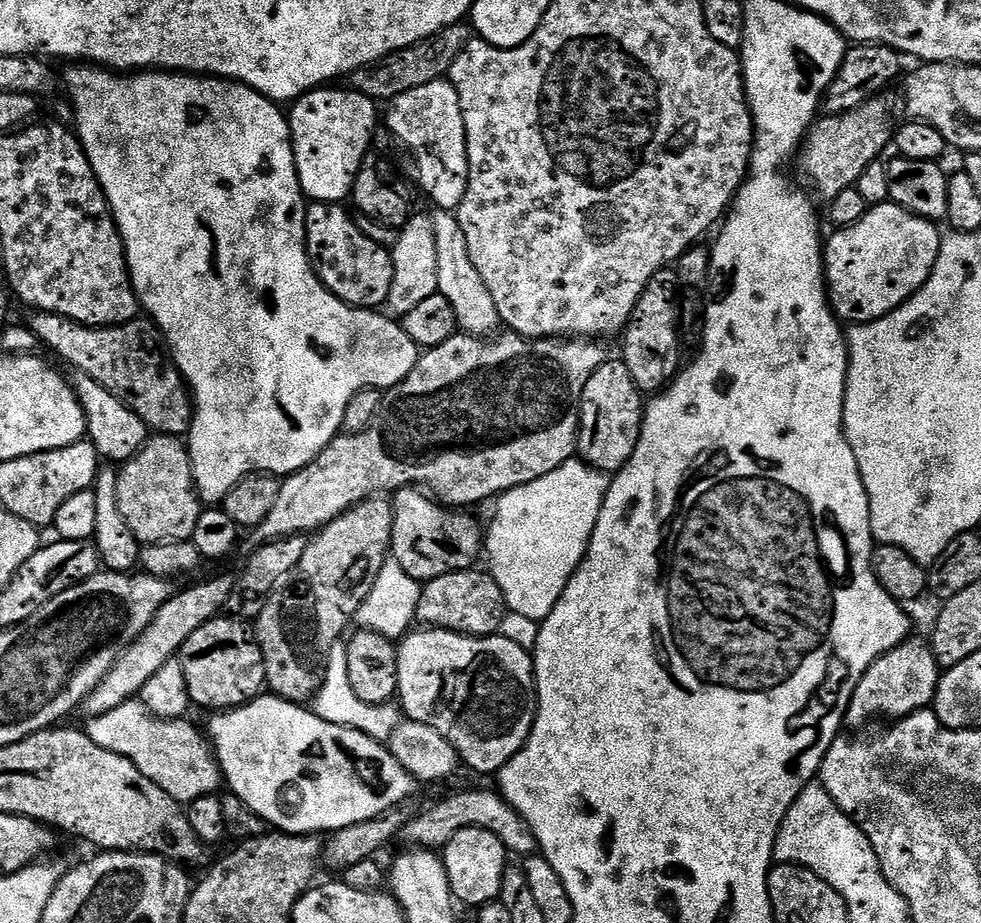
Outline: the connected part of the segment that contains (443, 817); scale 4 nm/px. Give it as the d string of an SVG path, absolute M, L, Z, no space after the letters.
M468 788L465 792L456 792L437 804L421 810L417 816L413 815L404 823L402 839L405 845L419 846L429 850L442 850L458 834L458 830L467 828L481 828L504 844L509 853L517 852L520 858L527 858L537 851L538 845L534 834L528 828L528 823L505 802L499 791L487 792L484 788Z

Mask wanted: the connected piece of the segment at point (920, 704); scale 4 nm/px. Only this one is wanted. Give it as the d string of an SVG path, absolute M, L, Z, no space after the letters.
M916 634L909 635L907 640L879 656L868 667L866 674L862 674L848 703L844 724L860 728L879 716L887 722L895 722L903 716L927 709L936 699L936 687L941 675L942 669L934 658L931 643L927 639L919 640Z

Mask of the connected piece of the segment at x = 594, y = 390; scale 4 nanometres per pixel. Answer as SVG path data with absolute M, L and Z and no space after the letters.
M605 359L604 364L598 366L598 370L594 370L594 374L582 390L580 428L576 431L576 450L579 459L583 460L589 468L596 468L605 474L621 472L626 466L626 462L630 462L630 458L640 441L640 426L644 423L645 407L642 394L634 382L634 378L630 378L630 370L624 365L623 359Z

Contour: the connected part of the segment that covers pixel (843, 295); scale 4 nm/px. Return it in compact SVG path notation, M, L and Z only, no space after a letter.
M889 202L869 207L868 212L854 226L833 231L823 245L824 279L828 289L828 303L845 325L869 324L890 314L899 304L909 300L930 278L940 253L942 232L933 221L916 215L903 203Z

